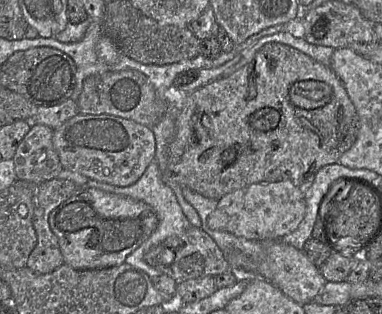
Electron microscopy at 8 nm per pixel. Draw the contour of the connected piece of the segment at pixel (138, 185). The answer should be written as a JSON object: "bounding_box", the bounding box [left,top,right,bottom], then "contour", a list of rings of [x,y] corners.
{"bounding_box":[79,160,191,278],"contour":[[[153,160],[142,176],[132,185],[120,187],[107,184],[99,181],[88,180],[86,184],[79,186],[79,188],[98,188],[100,190],[122,195],[134,200],[142,201],[151,206],[158,218],[158,225],[152,234],[142,242],[132,253],[130,253],[125,262],[139,270],[142,270],[150,278],[154,278],[162,273],[148,265],[144,259],[146,252],[153,246],[163,242],[169,237],[177,236],[185,232],[191,224],[184,215],[180,205],[177,202],[176,196],[170,185],[163,179],[158,164]]]}

